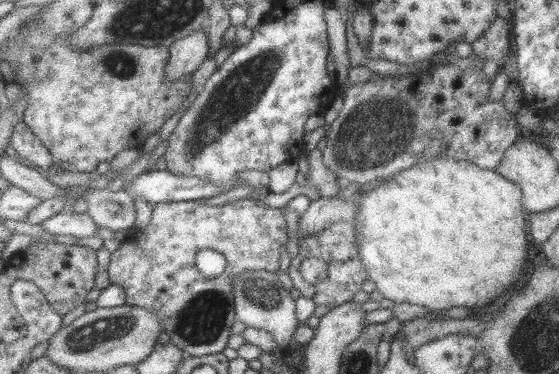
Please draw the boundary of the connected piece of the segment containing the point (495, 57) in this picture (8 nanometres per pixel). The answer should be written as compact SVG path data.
M494 18L491 24L479 37L471 41L472 52L478 58L493 60L499 69L511 54L508 42L509 22L502 18Z

